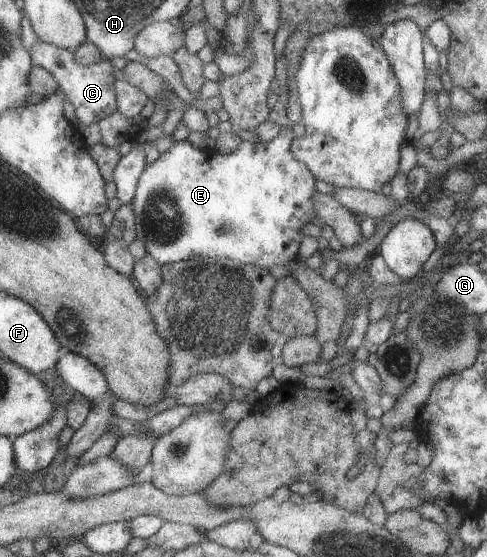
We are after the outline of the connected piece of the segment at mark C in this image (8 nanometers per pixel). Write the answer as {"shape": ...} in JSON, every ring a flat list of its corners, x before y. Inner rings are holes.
{"shape":[[38,43,29,50,29,54,34,66,40,66,49,71,59,85,67,99,76,108,76,117,82,122,82,126,96,124,101,119,107,118,114,110,118,110,115,91,113,90,114,67,110,59,103,59,101,62,83,66,74,59,73,50,56,47,54,44]]}

